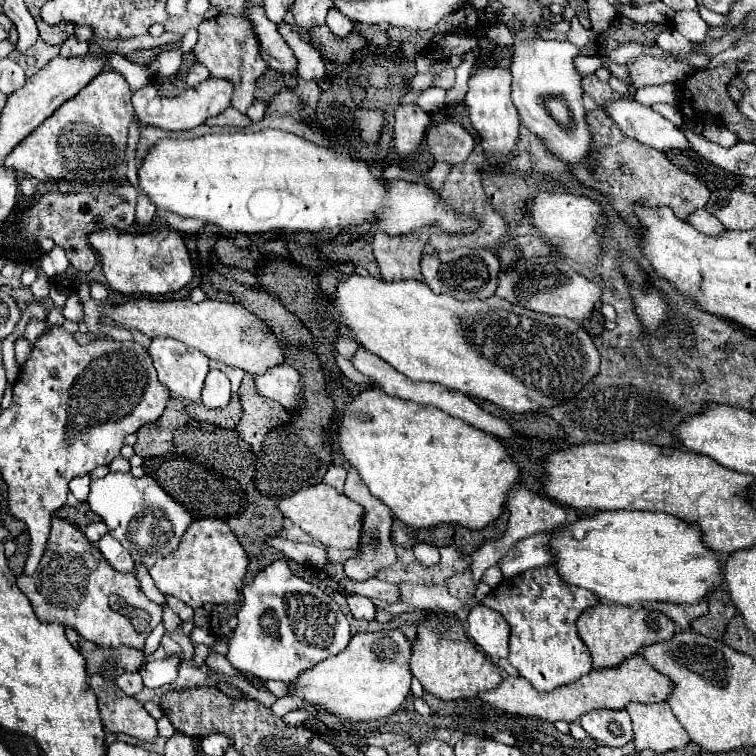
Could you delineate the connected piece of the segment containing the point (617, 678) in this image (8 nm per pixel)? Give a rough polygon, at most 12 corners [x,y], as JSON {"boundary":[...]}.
{"boundary":[[642,657],[536,691],[508,677],[480,699],[522,717],[580,719],[662,703],[672,681]]}

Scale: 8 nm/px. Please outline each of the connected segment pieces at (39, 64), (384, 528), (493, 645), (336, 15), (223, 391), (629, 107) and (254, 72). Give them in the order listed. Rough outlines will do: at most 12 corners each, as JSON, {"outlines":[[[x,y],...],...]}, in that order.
{"outlines":[[[39,38],[26,51],[36,59],[35,65],[27,67],[30,78],[59,55],[60,45],[48,45]],[[358,471],[344,493],[366,509],[360,557],[344,563],[346,577],[366,581],[396,561],[392,515]],[[484,605],[472,607],[468,635],[490,657],[508,657],[510,627]],[[334,7],[328,11],[326,25],[338,37],[346,37],[354,23]],[[210,369],[202,387],[202,403],[222,409],[230,401],[228,377]],[[632,99],[604,105],[624,135],[658,151],[690,149],[682,129]],[[232,15],[198,27],[194,55],[234,85],[230,105],[252,105],[268,69],[252,25]]]}

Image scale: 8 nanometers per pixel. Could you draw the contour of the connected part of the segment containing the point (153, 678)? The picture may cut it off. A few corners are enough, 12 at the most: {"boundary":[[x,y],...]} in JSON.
{"boundary":[[178,657],[146,661],[140,677],[146,687],[162,687],[176,679]]}

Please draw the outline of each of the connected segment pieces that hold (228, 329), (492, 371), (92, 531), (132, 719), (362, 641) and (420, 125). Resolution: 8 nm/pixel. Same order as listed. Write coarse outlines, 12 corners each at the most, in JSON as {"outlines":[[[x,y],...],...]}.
{"outlines":[[[134,299],[104,309],[150,339],[262,375],[284,363],[240,303]],[[354,273],[328,311],[414,381],[512,413],[600,369],[566,317]],[[90,523],[84,531],[90,543],[96,543],[108,533],[106,523]],[[92,675],[106,731],[158,737],[142,703],[114,681]],[[362,631],[290,695],[344,719],[396,713],[412,643]],[[416,105],[394,113],[394,149],[412,155],[430,125]]]}

